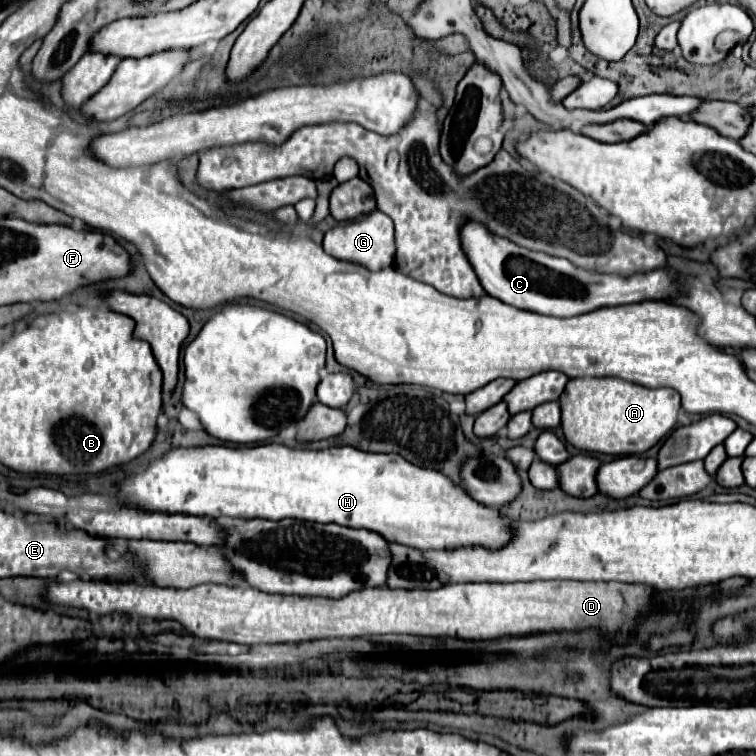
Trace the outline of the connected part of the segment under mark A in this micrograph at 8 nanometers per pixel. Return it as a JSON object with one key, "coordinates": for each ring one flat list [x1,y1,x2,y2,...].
{"coordinates":[[617,377,569,379,559,405,565,441,581,451,607,455,645,453,675,427,681,409,675,389,649,389]]}

